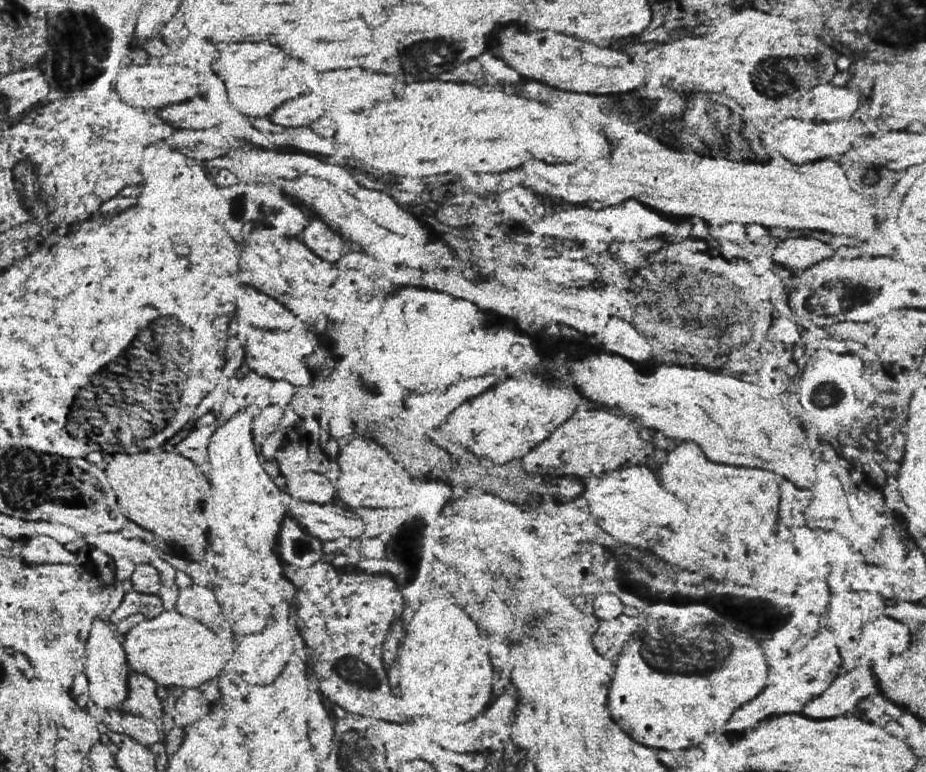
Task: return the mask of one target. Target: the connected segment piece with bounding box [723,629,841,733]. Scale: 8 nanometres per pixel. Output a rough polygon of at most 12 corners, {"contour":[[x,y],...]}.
{"contour":[[829,629],[769,667],[767,689],[723,731],[799,713],[831,685],[841,657]]}

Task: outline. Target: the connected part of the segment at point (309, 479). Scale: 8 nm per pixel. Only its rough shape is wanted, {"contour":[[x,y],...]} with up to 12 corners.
{"contour":[[321,473],[287,479],[289,495],[305,503],[333,503],[335,481]]}

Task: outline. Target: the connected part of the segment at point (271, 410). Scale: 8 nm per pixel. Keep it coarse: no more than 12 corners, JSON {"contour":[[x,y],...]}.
{"contour":[[269,405],[253,417],[253,441],[277,429],[283,407]]}

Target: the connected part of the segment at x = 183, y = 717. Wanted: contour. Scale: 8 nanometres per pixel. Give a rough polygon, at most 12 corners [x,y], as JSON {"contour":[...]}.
{"contour":[[185,689],[175,705],[175,725],[187,727],[209,713],[201,689]]}

